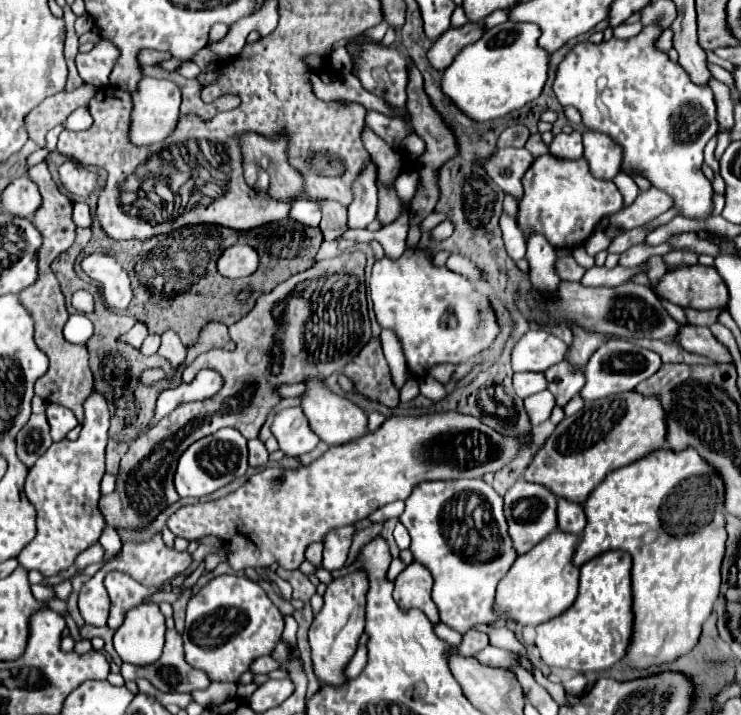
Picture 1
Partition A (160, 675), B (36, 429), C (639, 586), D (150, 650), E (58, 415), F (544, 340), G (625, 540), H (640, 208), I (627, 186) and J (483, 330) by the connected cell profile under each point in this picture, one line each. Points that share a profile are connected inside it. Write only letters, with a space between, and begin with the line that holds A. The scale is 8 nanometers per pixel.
A
B
C G
D
E
F
H
I
J

